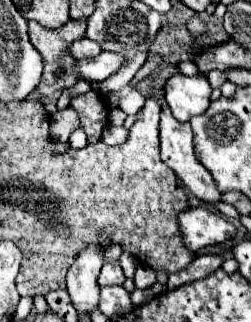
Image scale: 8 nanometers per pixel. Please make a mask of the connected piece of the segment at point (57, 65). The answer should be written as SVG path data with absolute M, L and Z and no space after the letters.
M70 19L68 23L64 23L62 27L58 29L48 29L48 27L42 27L40 23L36 21L30 21L30 39L32 39L32 45L40 51L40 55L44 57L44 75L42 75L42 81L40 81L40 87L36 89L36 93L40 93L42 97L48 97L56 91L62 91L62 89L68 89L76 83L76 73L74 73L74 57L70 55L68 47L76 41L76 39L82 39L84 37L84 31L86 31L86 19Z

